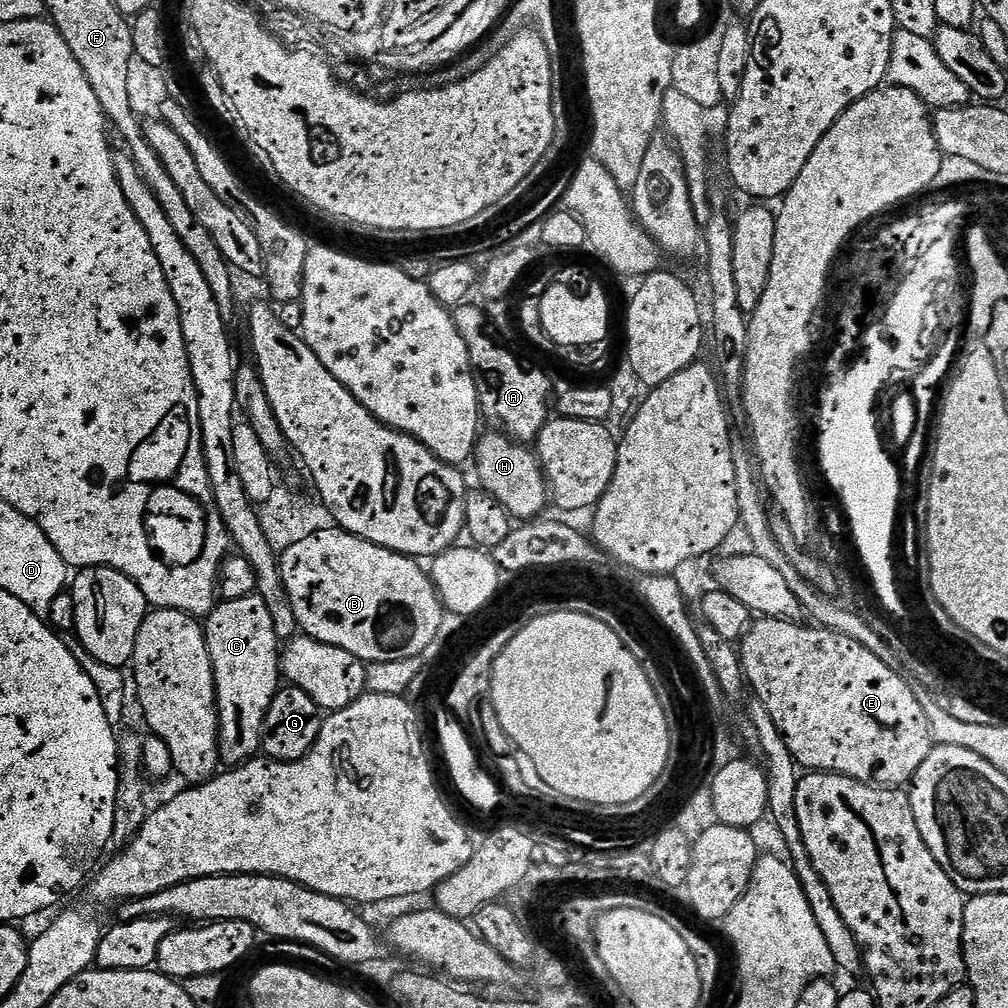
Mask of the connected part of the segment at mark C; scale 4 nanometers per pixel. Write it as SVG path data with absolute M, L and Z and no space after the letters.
M259 594L217 603L202 627L216 683L220 758L225 765L239 766L261 751L264 719L282 687L282 642L274 634L274 618Z

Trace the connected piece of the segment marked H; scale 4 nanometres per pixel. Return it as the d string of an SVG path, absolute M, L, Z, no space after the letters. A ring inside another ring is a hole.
M488 431L481 435L474 453L474 465L480 475L479 487L502 502L509 516L517 521L528 522L539 517L543 513L540 511L550 504L550 489L537 453L503 431Z

